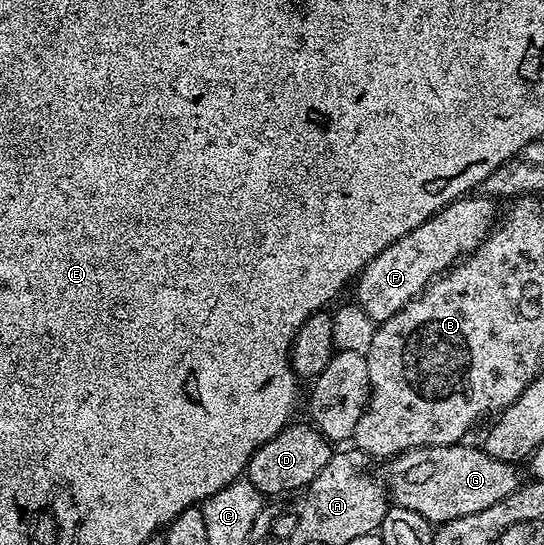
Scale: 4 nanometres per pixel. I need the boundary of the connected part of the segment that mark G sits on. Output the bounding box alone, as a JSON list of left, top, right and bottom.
[385,444,521,526]

